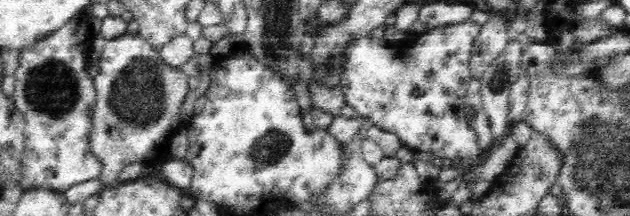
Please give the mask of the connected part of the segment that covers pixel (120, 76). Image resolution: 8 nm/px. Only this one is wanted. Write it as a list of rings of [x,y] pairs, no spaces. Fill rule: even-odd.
[[[122,33],[114,38],[98,42],[100,53],[99,71],[93,78],[93,101],[89,106],[89,125],[85,134],[90,153],[103,161],[104,169],[98,177],[100,187],[106,188],[118,182],[118,174],[130,164],[138,163],[153,167],[169,161],[169,149],[175,132],[184,122],[183,98],[187,92],[187,76],[182,69],[160,55],[140,34]]]

